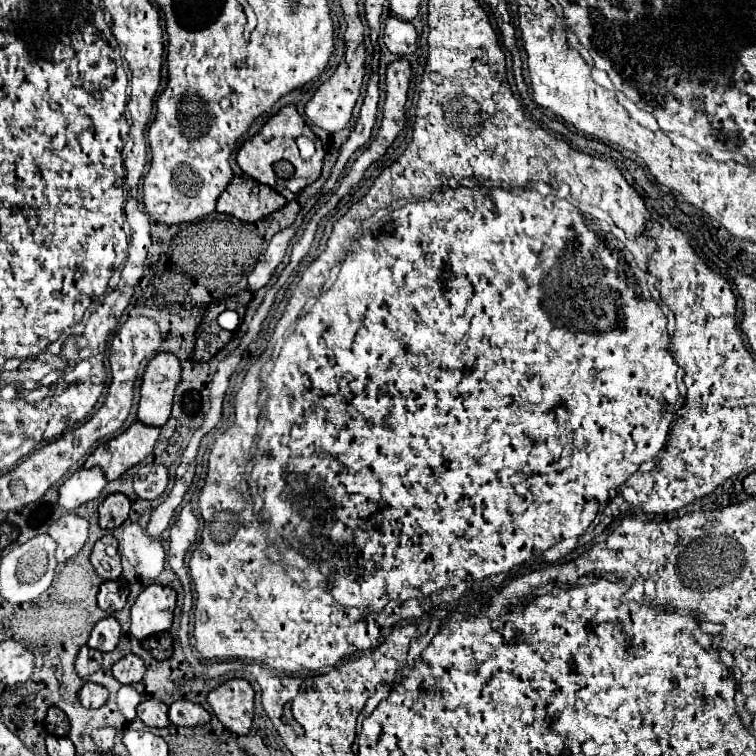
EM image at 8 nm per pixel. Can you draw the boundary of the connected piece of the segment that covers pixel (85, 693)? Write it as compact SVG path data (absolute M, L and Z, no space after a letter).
M85 683L79 691L79 701L83 707L87 709L97 709L97 707L103 707L107 703L107 689L97 685L97 683Z

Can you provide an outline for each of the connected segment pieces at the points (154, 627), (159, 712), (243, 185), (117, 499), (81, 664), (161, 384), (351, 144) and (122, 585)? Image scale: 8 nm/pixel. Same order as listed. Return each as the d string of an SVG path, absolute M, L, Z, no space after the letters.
M149 585L131 609L131 633L145 639L153 633L167 631L173 625L177 591L163 585Z
M145 699L139 707L137 707L137 717L149 725L149 727L169 727L171 721L167 717L169 707L159 701L159 699Z
M233 177L227 191L219 197L217 211L243 219L245 223L255 223L285 205L285 197L275 189L255 183L255 179Z
M123 493L107 495L99 505L99 525L101 529L115 529L129 517L131 501Z
M83 647L77 655L77 661L75 661L75 671L79 677L89 677L91 673L99 671L101 667L101 653L91 649L91 647Z
M159 353L149 361L143 385L137 417L145 425L161 427L171 415L171 403L175 387L181 379L181 363L173 353Z
M373 67L373 75L371 75L369 85L367 85L367 95L365 95L361 113L359 113L359 119L355 123L355 129L353 129L349 141L343 145L341 155L339 155L333 169L337 169L337 171L343 169L347 159L351 157L351 153L369 141L371 131L377 123L377 101L379 101L379 77L377 77L377 67Z
M115 579L115 581L105 581L105 583L99 587L97 601L99 601L99 607L101 607L101 609L105 609L105 611L109 611L109 613L115 613L115 611L119 611L119 609L125 607L127 595L129 595L129 585L127 585L127 581Z

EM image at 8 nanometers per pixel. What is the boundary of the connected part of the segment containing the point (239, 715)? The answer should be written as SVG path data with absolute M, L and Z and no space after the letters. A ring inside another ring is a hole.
M235 677L213 689L207 697L219 721L233 733L245 735L253 719L253 687L247 679Z

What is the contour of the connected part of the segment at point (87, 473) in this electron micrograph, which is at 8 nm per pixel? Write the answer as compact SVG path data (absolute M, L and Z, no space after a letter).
M101 467L79 469L59 487L59 505L73 511L83 503L97 499L105 485L107 485L107 479Z

